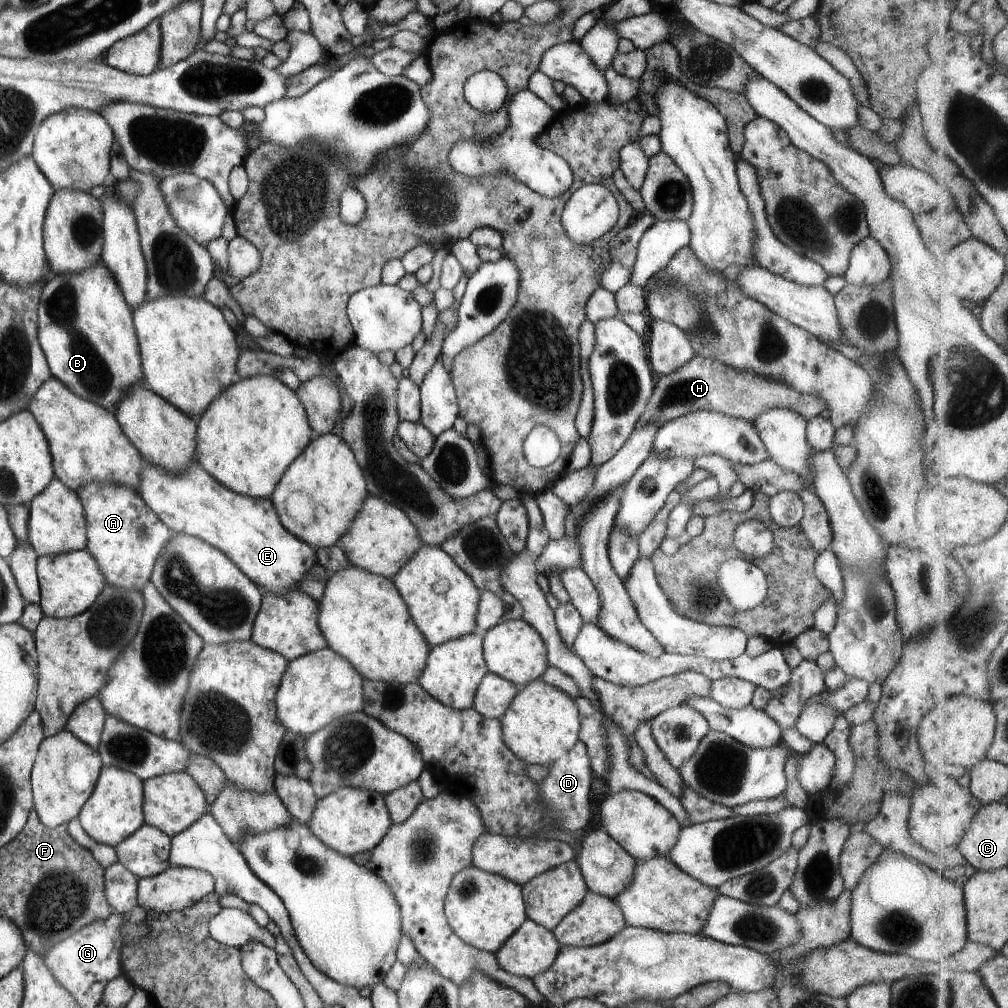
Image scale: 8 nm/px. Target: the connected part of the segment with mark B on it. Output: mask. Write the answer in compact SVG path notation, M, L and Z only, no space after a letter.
M104 261L94 262L88 270L78 274L66 272L48 280L39 302L39 341L47 355L51 375L66 384L76 396L104 406L106 410L114 410L132 384L145 382L132 310Z

